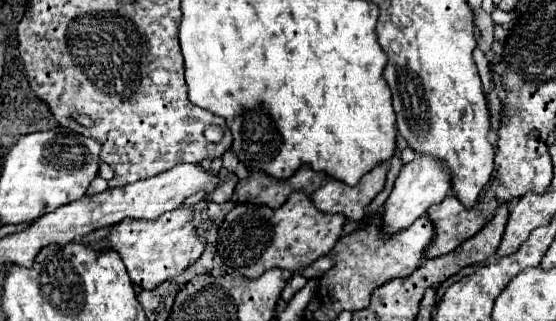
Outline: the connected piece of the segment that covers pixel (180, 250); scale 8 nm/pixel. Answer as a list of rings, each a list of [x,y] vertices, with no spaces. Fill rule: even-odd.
[[[180,206],[168,214],[162,214],[154,222],[122,220],[120,224],[112,226],[106,238],[108,248],[120,254],[134,286],[142,290],[154,290],[162,282],[182,274],[204,252],[204,242],[198,238],[190,220],[192,220],[192,208],[186,208],[186,206]]]

